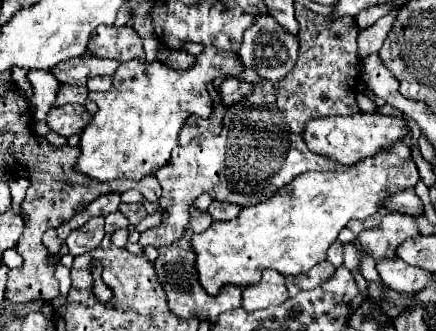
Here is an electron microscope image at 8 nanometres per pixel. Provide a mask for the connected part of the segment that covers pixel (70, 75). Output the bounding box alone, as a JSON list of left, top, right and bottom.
[51,56,117,86]

